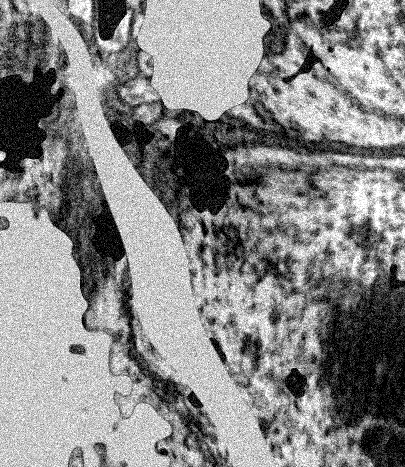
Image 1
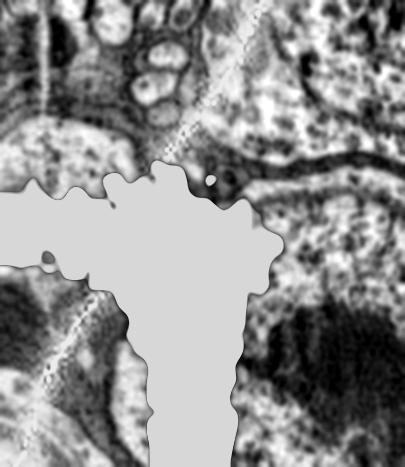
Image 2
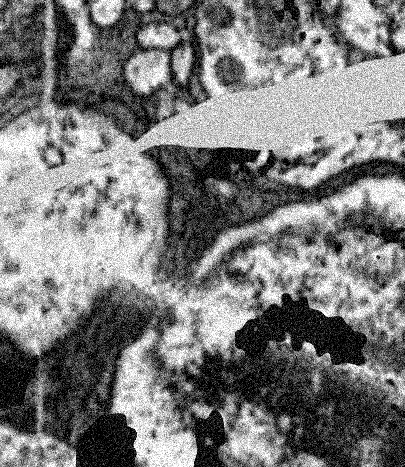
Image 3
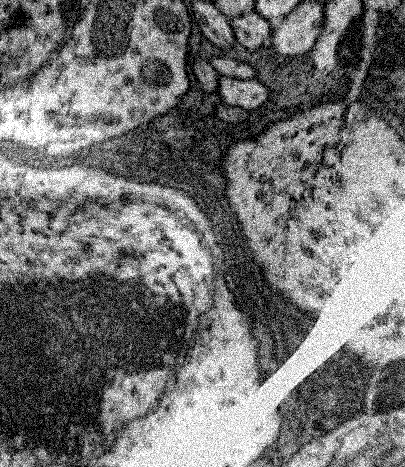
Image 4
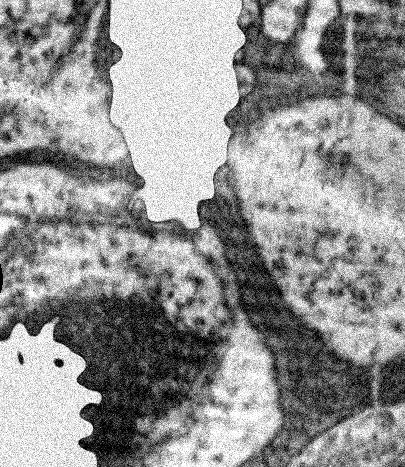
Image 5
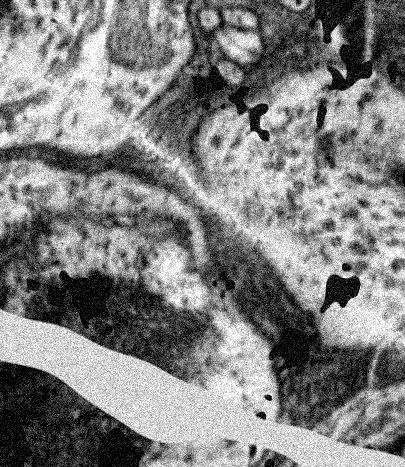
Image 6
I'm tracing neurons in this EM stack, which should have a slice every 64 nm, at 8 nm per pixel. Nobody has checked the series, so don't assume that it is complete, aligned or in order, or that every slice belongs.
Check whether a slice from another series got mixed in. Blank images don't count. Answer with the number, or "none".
none

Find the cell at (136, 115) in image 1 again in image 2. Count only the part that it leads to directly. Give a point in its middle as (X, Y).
(165, 114)

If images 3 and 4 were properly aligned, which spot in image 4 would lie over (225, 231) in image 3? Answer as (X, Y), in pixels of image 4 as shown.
(185, 189)

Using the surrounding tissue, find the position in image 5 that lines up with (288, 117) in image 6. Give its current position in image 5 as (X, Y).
(278, 143)

